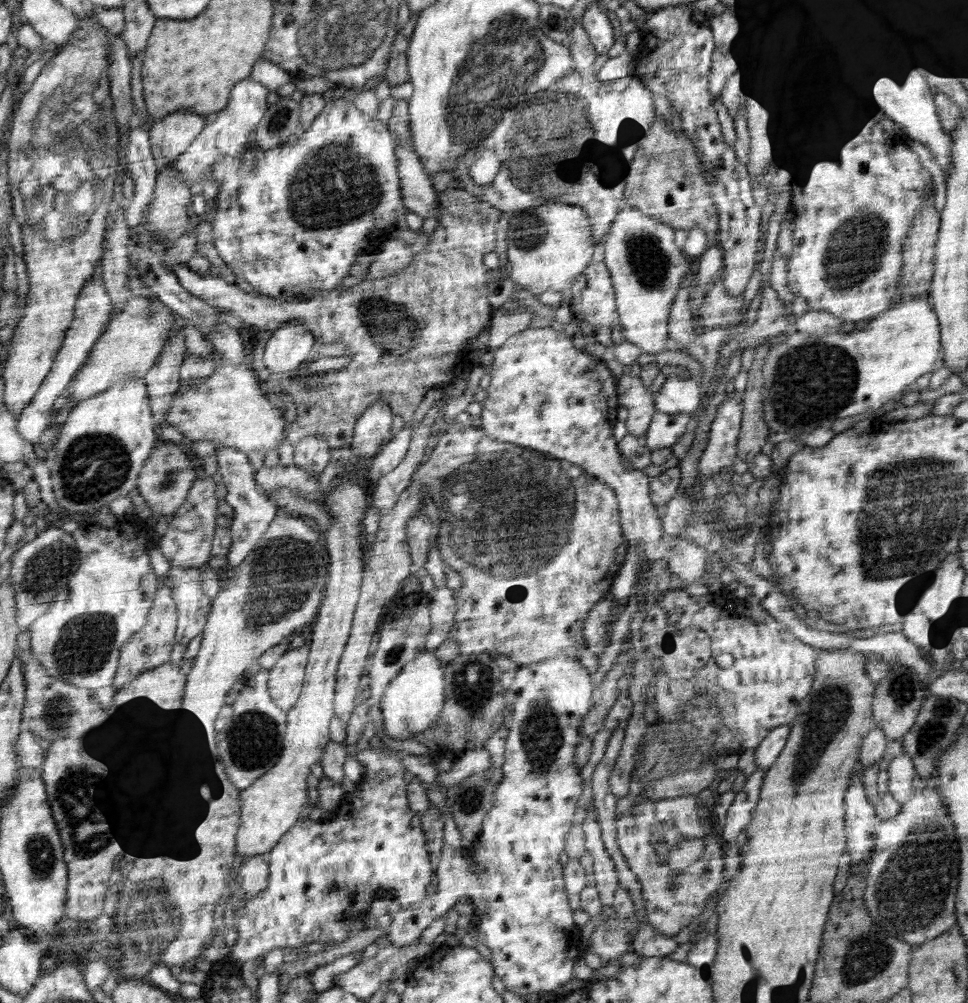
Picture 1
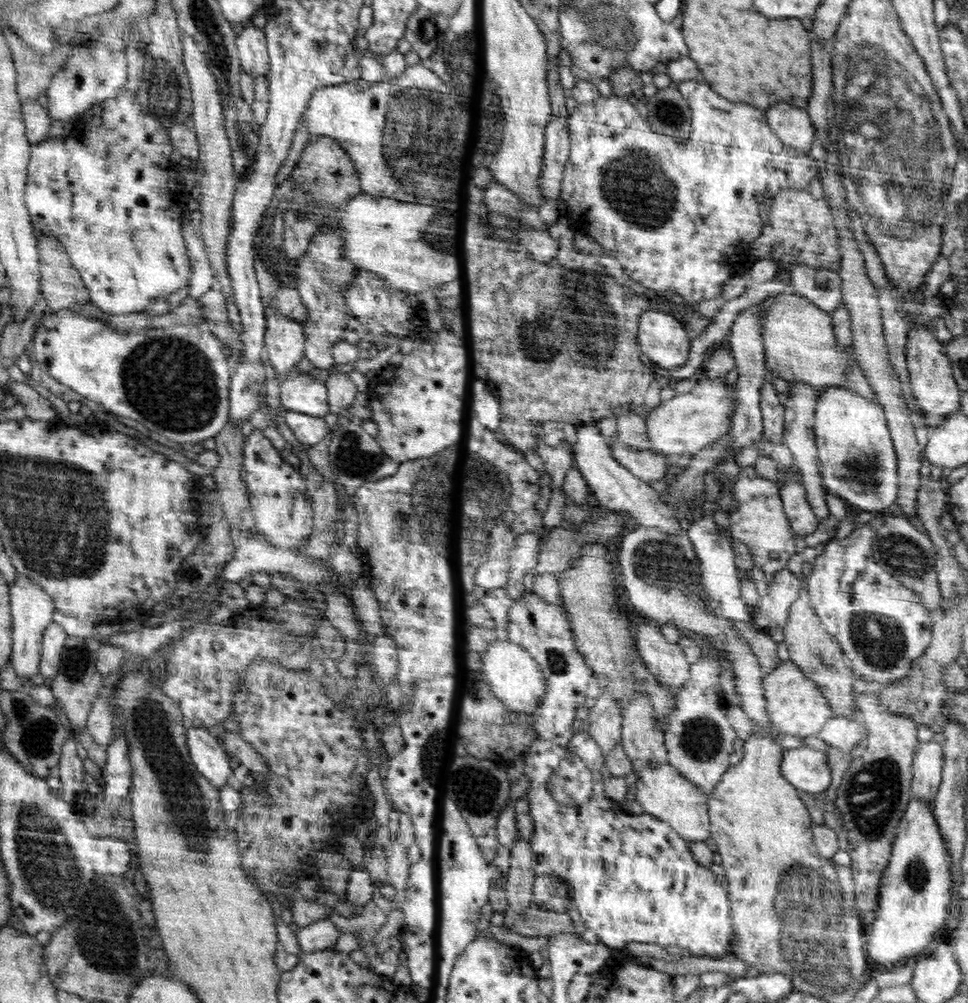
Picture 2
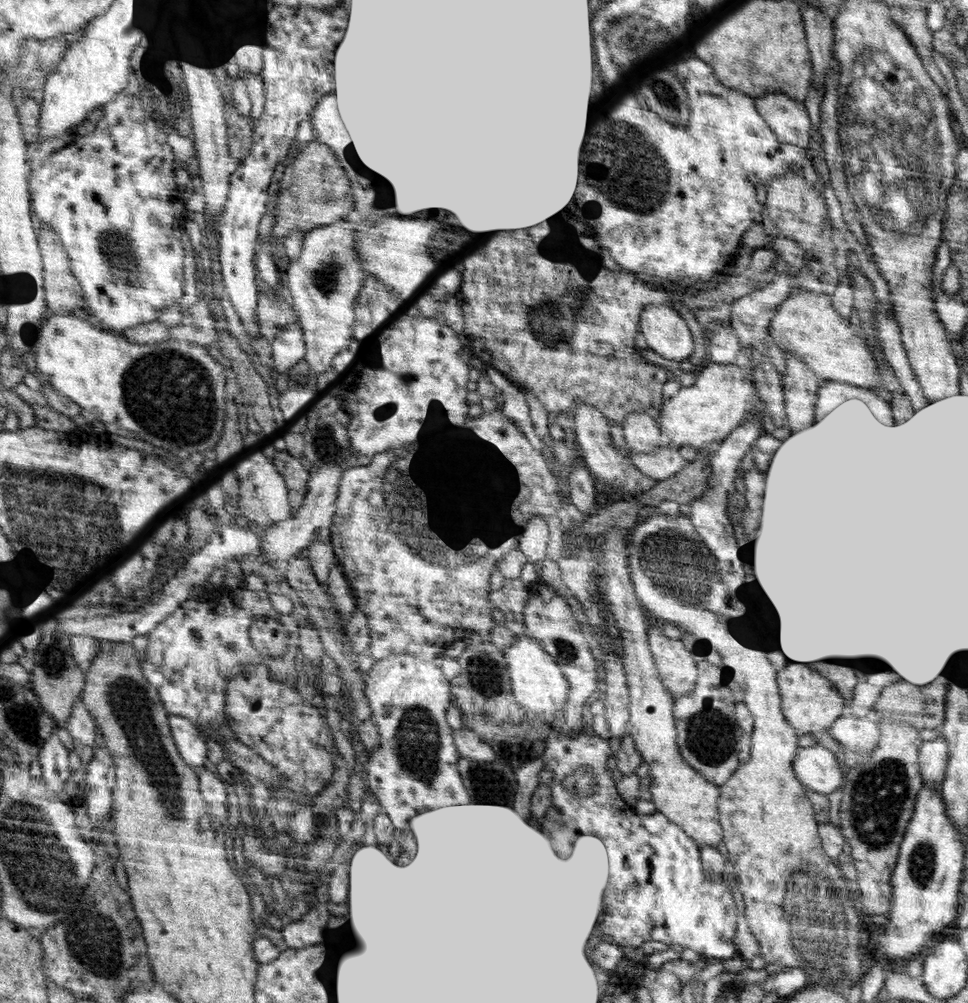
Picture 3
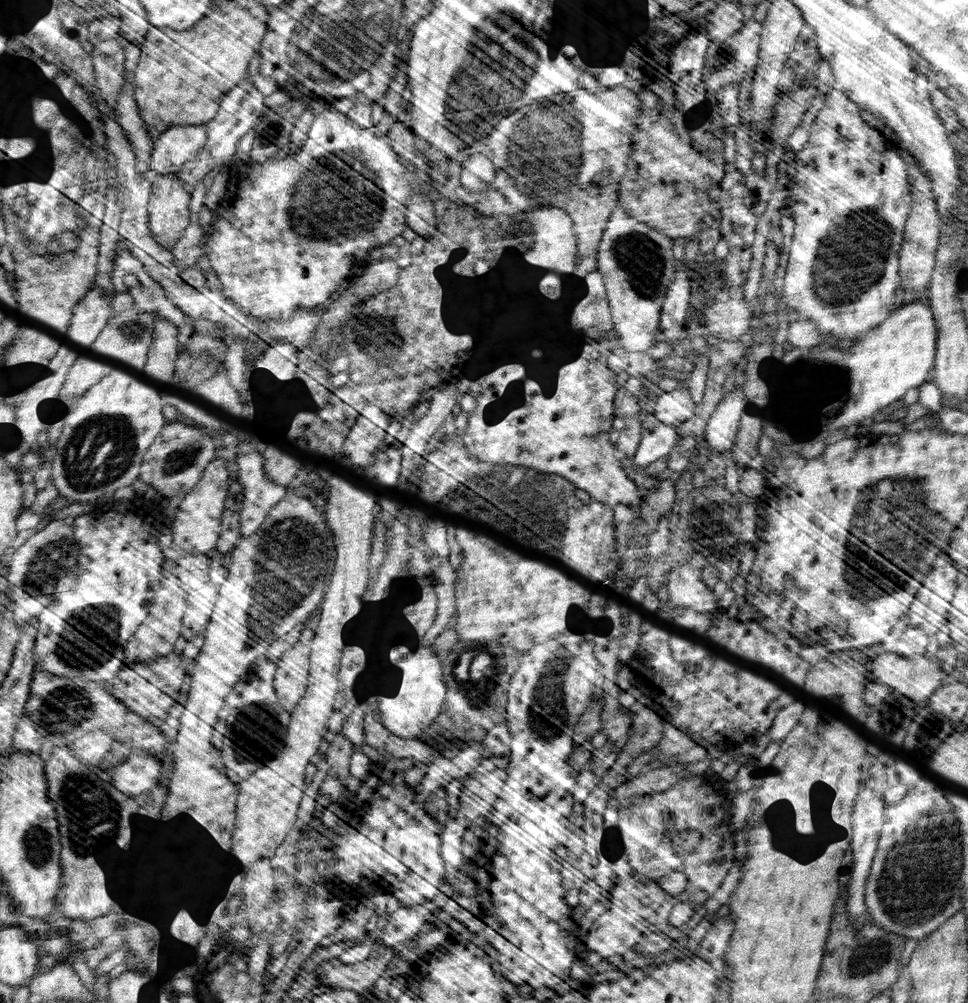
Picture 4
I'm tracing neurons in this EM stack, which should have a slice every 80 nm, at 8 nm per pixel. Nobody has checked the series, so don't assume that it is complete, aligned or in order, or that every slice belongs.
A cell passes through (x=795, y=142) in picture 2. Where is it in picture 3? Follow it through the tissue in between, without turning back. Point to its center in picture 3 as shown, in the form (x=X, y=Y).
(x=788, y=119)

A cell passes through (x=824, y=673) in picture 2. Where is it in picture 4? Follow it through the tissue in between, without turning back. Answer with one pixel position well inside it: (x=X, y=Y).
(x=155, y=637)

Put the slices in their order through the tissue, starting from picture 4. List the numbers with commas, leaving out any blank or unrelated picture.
4, 1, 3, 2

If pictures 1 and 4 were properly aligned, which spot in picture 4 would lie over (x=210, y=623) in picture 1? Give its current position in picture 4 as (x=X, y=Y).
(x=216, y=612)

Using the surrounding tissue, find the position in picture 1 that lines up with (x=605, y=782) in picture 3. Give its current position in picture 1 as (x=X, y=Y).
(x=358, y=786)

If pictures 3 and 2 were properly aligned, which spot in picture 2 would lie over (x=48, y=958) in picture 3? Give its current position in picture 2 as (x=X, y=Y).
(x=63, y=966)

